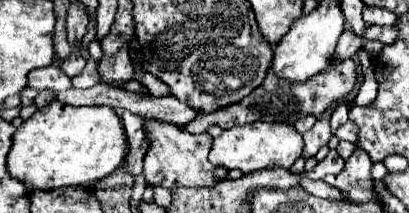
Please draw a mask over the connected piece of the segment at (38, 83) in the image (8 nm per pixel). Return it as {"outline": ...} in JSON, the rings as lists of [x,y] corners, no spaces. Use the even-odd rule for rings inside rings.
{"outline":[[[58,64],[44,66],[42,70],[32,70],[28,78],[28,86],[34,90],[68,90],[72,86],[70,78],[64,74],[64,70]]]}

